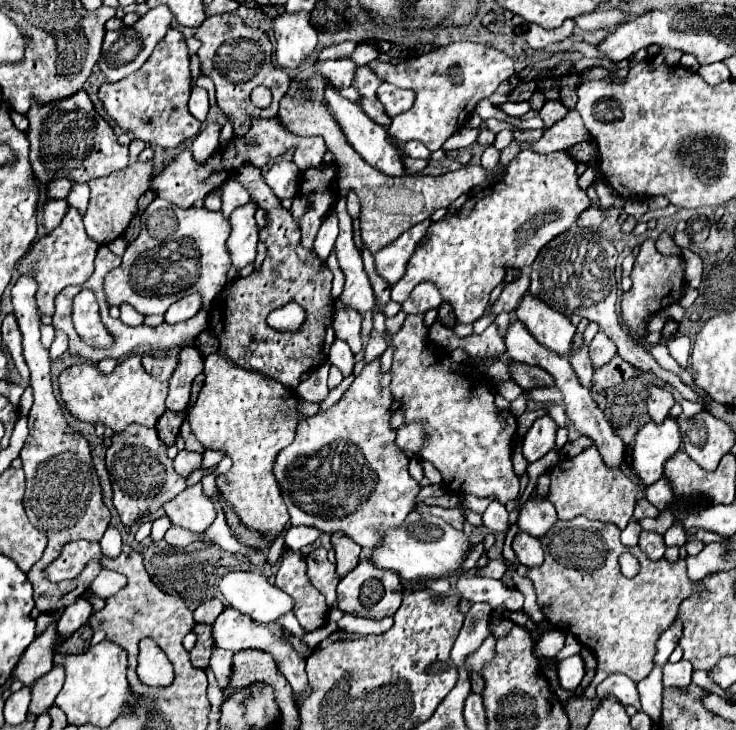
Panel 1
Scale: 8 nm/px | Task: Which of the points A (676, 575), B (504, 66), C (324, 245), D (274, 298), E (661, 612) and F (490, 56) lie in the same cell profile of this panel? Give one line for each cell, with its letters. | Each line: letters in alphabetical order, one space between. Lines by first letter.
A E
B F
C
D

